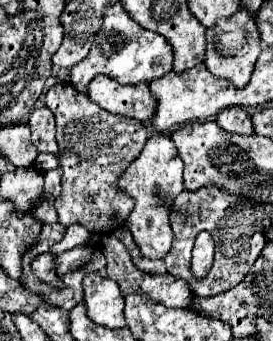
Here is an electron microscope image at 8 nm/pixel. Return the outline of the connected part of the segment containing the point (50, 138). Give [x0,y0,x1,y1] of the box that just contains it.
[27,106,59,153]

